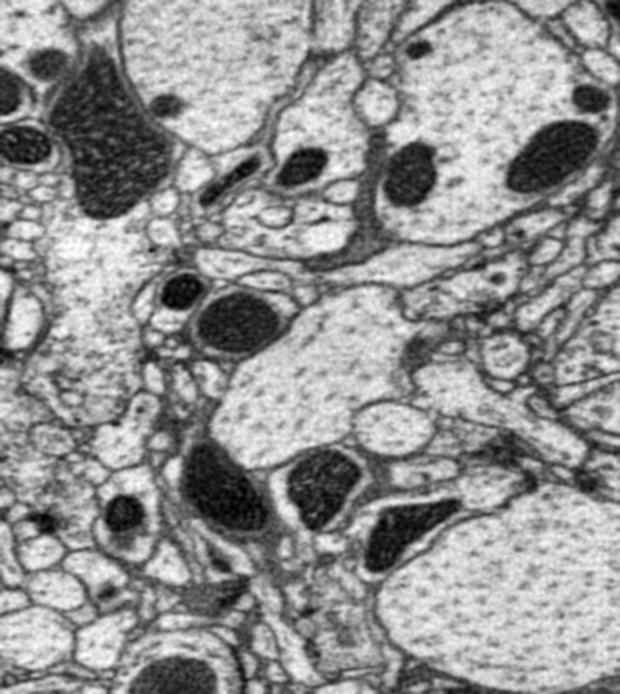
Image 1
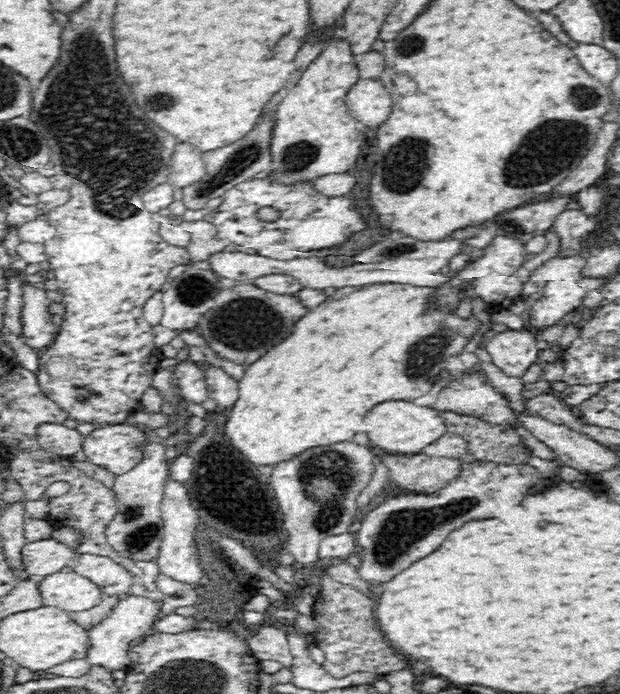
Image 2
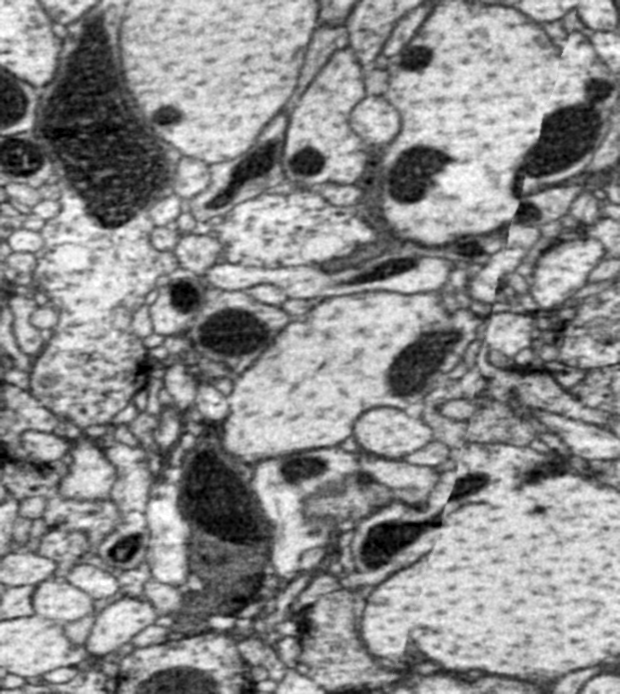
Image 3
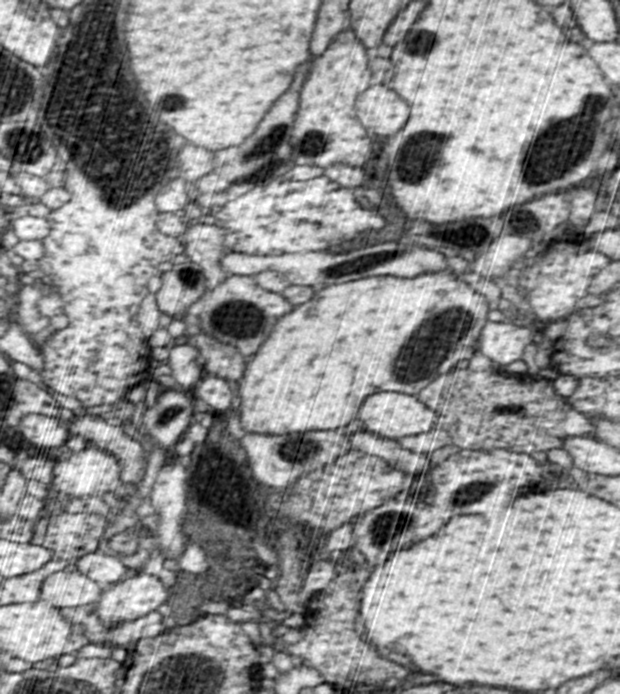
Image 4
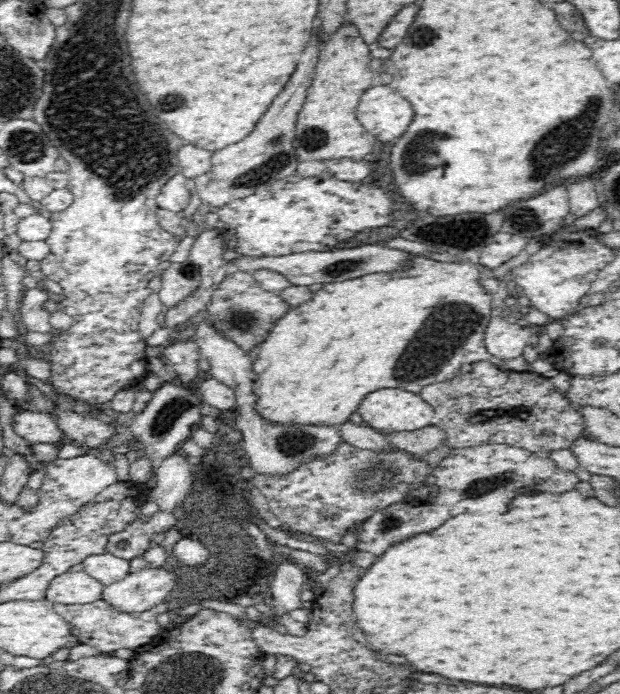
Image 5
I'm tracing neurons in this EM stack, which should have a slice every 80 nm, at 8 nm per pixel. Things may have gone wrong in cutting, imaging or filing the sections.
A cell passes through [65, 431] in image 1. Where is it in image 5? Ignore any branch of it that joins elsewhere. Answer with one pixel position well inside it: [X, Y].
[34, 427]

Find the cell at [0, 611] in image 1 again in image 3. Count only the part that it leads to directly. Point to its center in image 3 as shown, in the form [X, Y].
[16, 603]

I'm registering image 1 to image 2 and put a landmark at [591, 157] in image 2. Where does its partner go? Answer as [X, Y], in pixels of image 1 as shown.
[600, 159]

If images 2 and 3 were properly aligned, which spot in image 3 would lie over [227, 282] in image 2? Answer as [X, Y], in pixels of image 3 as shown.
[214, 293]

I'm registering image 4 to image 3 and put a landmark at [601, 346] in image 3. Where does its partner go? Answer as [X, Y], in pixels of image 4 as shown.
[597, 359]

